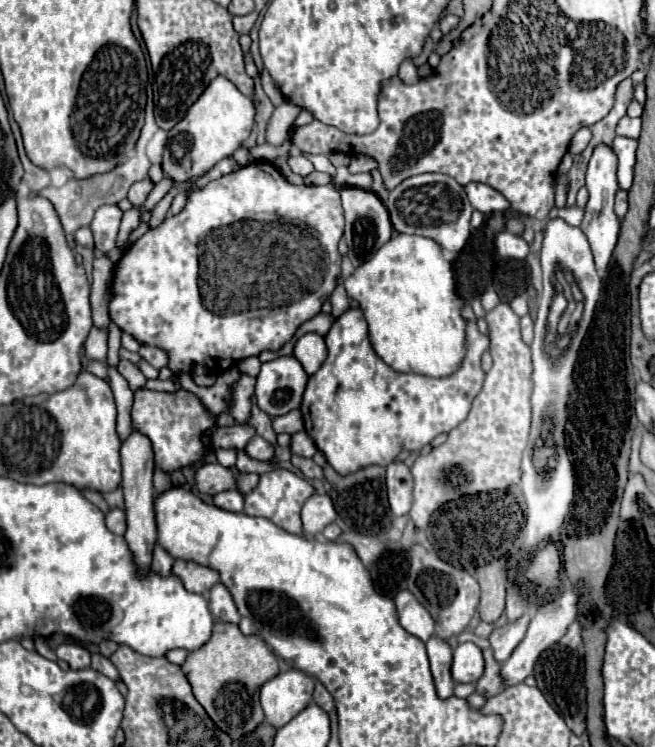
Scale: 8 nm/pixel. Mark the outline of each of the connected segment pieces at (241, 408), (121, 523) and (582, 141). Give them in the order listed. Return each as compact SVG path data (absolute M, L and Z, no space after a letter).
M240 375L236 385L232 387L232 403L230 403L230 415L236 419L236 423L246 423L250 417L250 397L254 395L254 377Z
M110 509L110 513L106 515L106 527L116 535L124 535L124 531L126 531L126 513L122 509Z
M582 127L582 129L578 129L578 131L574 133L574 137L570 139L568 153L572 153L572 155L576 155L576 153L582 153L582 151L586 149L586 145L590 143L590 139L592 139L592 133L590 133L590 129L588 129L588 127Z

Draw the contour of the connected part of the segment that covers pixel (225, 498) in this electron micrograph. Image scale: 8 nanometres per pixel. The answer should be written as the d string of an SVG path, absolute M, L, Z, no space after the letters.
M222 491L214 495L214 505L226 511L242 511L242 493L240 491Z

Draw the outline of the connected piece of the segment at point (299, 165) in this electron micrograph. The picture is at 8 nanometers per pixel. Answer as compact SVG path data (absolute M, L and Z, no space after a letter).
M294 153L294 155L288 157L288 167L290 167L294 173L302 175L302 177L306 177L306 175L310 175L310 173L314 171L314 165L312 165L304 155L300 155L300 153Z

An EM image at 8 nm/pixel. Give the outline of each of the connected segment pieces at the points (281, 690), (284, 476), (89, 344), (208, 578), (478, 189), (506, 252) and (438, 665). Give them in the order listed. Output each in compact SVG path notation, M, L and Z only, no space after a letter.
M288 669L284 673L278 673L274 679L266 681L260 691L266 721L276 729L286 725L294 715L310 705L312 691L314 679L304 671Z
M276 469L270 473L264 473L260 477L258 487L244 495L244 513L246 515L256 515L256 517L266 517L272 523L276 523L278 527L282 527L288 533L302 533L302 521L300 521L300 509L306 503L306 499L314 493L312 485L308 481L304 481L302 477L294 475L292 471L286 469Z
M92 327L86 343L84 343L84 355L88 361L106 361L108 351L108 333L102 329Z
M176 559L172 573L178 575L184 581L184 587L192 593L206 593L210 591L212 585L216 585L220 581L220 575L204 565L198 565L194 561L184 561L184 559Z
M484 183L466 185L466 195L468 195L472 207L484 215L488 215L492 211L510 209L510 201L502 193L498 193L496 189L492 189L490 185L484 185Z
M502 231L496 235L496 251L500 257L508 257L508 259L524 259L530 251L528 243L518 237L518 235L512 235L508 231Z
M432 635L426 641L428 657L430 657L430 667L436 683L436 691L442 699L450 697L454 691L454 679L450 679L450 663L452 663L452 647L448 645L446 639L438 639Z

